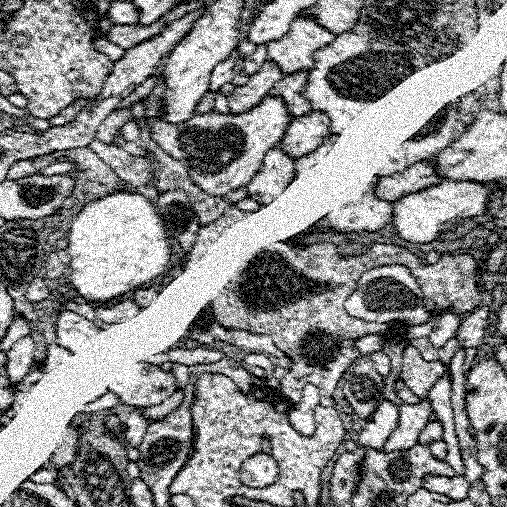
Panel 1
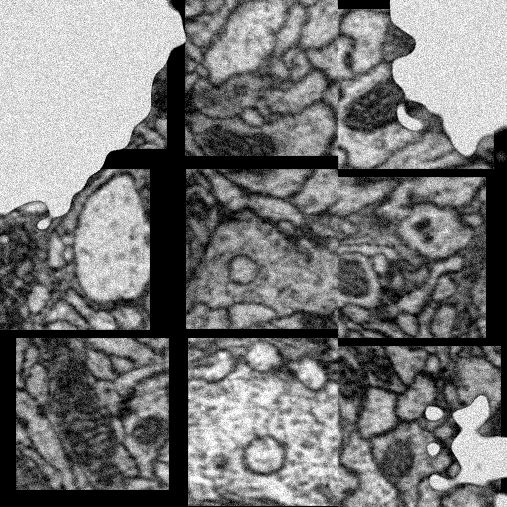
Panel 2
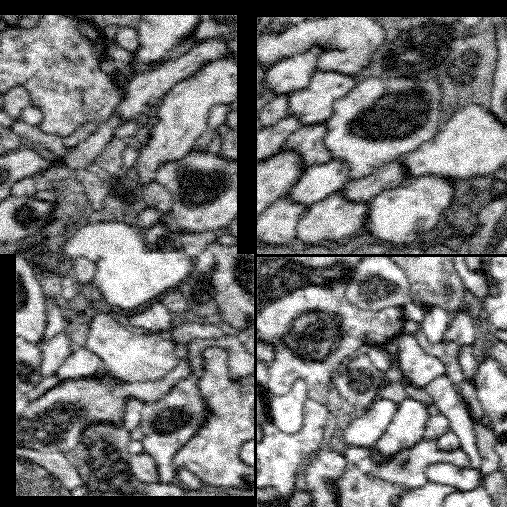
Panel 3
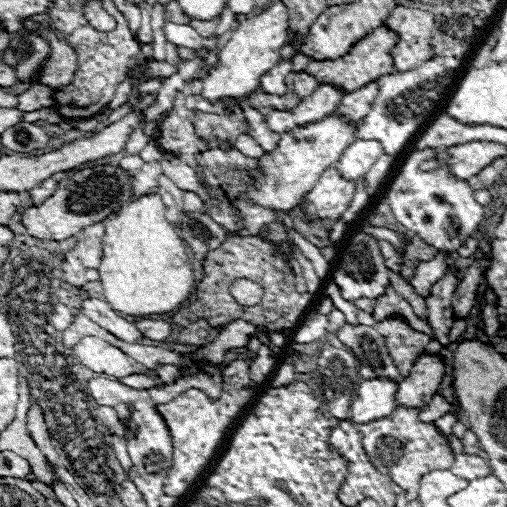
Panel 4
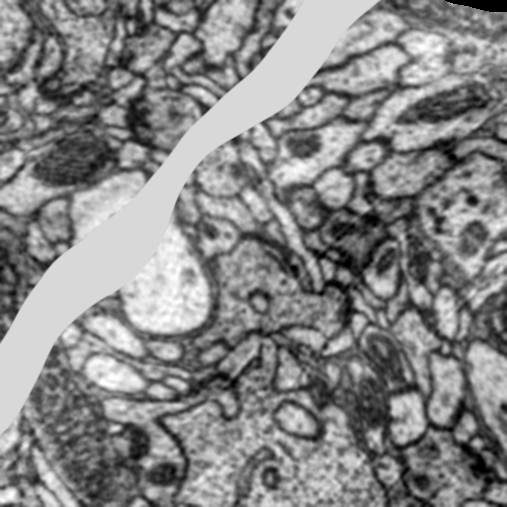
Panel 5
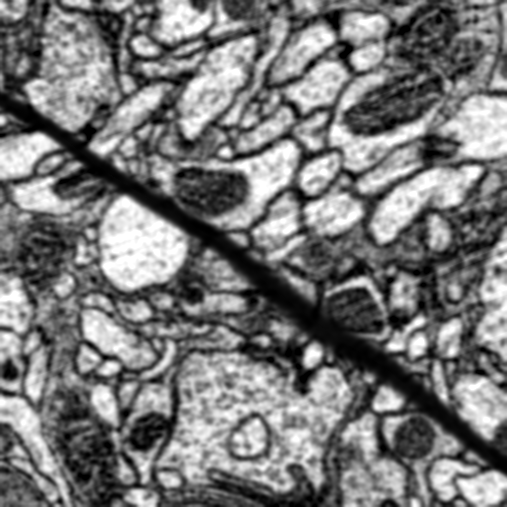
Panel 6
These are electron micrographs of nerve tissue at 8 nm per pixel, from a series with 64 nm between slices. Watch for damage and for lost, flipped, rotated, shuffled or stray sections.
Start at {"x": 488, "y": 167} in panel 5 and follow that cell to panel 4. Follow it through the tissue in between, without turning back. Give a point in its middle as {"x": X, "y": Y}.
{"x": 443, "y": 211}

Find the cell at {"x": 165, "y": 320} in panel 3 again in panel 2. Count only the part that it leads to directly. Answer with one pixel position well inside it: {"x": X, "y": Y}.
{"x": 101, "y": 321}

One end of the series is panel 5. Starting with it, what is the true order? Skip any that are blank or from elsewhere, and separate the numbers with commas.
5, 4, 2, 6, 1, 3

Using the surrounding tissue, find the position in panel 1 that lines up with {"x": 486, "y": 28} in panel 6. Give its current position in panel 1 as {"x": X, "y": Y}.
{"x": 469, "y": 17}

